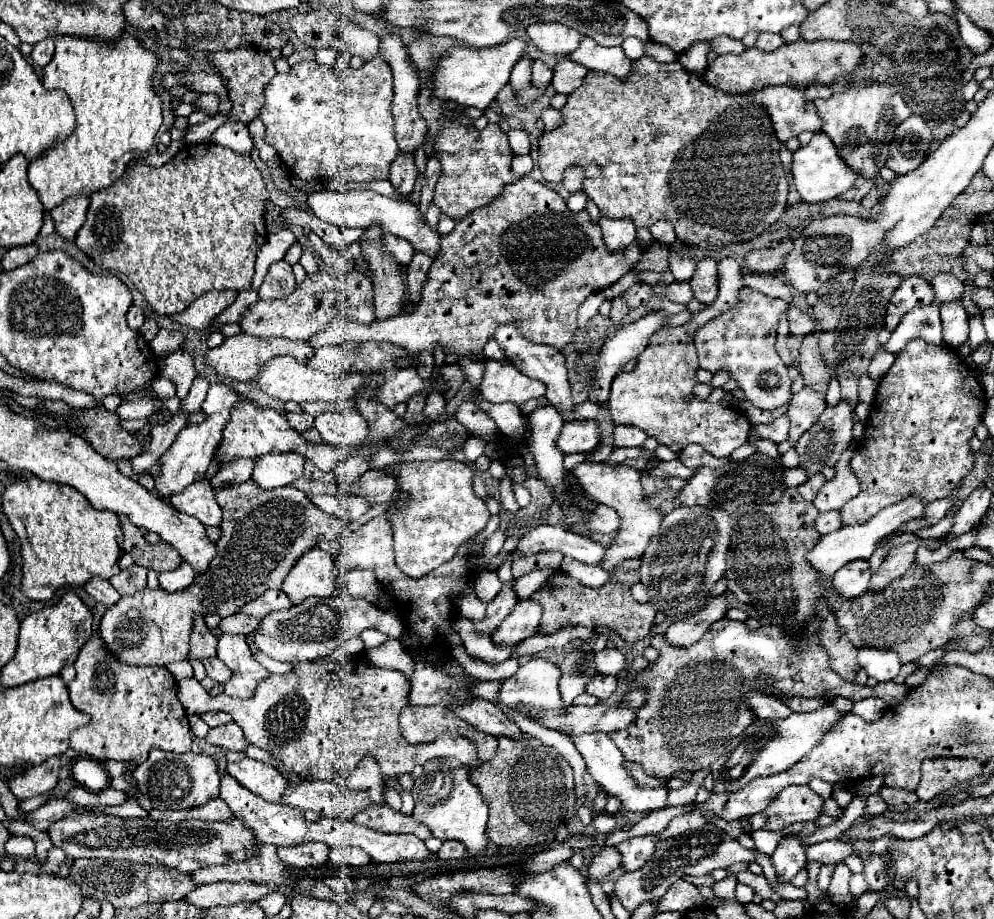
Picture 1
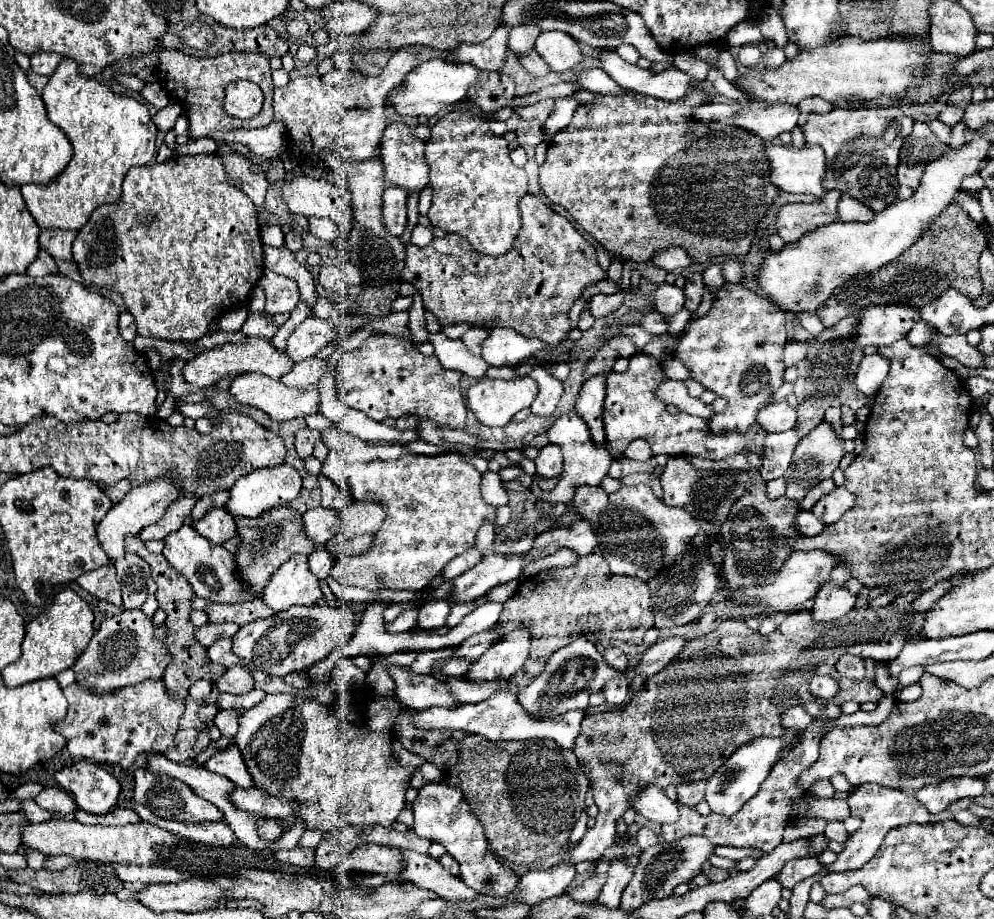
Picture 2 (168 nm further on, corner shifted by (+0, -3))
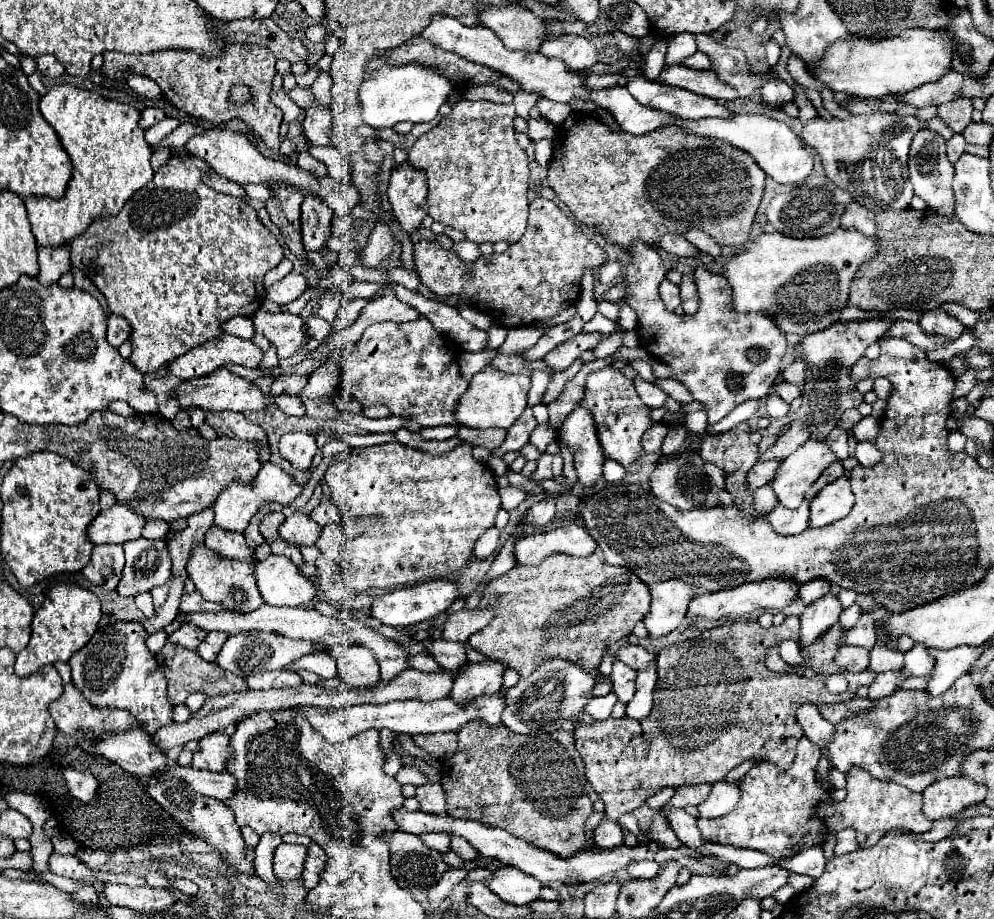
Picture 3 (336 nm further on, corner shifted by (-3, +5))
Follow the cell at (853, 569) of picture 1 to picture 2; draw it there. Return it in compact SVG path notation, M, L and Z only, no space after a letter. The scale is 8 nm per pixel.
M823 585L821 591L815 595L811 613L817 623L829 623L847 615L853 609L853 605L855 605L855 595L851 595L841 587Z

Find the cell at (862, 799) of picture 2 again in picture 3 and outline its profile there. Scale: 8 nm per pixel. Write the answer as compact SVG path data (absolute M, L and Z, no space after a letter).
M803 736L797 744L796 757L790 769L782 771L774 763L758 763L742 777L742 797L732 813L718 819L698 819L698 829L706 843L748 847L774 857L786 853L786 849L800 841L804 835L814 835L818 841L834 837L846 827L854 827L862 833L890 831L904 827L916 833L932 829L932 823L922 815L920 793L908 791L906 787L890 781L880 781L870 777L868 793L852 791L844 801L834 801L830 791L824 791L816 783L816 765L822 753L807 737Z

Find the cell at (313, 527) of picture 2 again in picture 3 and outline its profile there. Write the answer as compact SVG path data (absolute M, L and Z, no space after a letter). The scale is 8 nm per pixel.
M304 513L290 515L280 527L282 539L296 545L314 545L318 539L318 531L322 531L320 525L310 515Z

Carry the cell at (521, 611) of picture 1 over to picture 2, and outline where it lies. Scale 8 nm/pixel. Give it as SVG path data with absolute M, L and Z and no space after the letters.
M519 629L511 631L507 639L493 643L465 673L471 683L483 681L507 681L511 679L527 661L529 655L529 635Z

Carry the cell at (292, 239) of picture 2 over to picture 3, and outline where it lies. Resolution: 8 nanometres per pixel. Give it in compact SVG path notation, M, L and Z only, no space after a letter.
M310 195L310 199L302 201L300 207L300 225L302 225L302 245L306 251L318 251L326 245L330 237L330 219L332 211L320 201Z

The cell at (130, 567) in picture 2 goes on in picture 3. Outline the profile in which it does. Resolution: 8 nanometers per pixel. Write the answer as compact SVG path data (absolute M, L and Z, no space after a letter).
M134 539L124 543L126 565L118 585L118 595L136 597L150 591L170 577L170 557L164 539Z

